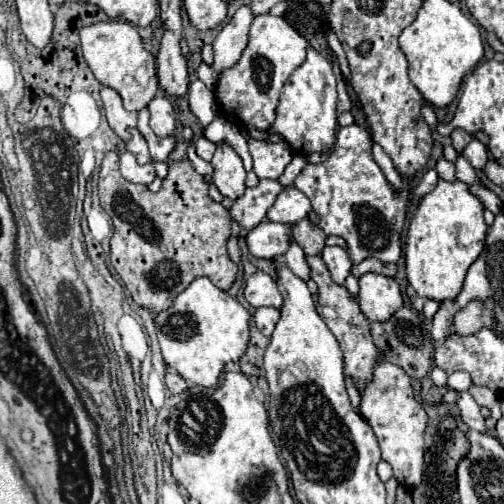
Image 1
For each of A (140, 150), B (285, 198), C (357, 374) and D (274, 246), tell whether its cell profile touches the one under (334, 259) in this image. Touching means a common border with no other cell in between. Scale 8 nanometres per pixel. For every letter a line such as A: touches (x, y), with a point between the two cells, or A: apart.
A: apart
B: apart
C: touches (330, 272)
D: apart

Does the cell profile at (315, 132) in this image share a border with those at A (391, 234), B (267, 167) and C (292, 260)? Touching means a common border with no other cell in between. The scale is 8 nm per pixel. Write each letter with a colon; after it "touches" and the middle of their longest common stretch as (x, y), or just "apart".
A: touches (334, 139)
B: touches (290, 146)
C: apart

